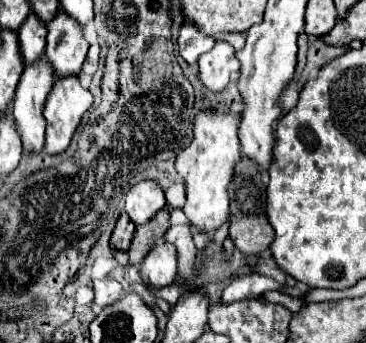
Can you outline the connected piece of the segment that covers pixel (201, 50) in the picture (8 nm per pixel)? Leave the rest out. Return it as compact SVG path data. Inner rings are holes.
M191 22L183 24L183 28L179 32L179 52L189 64L195 64L201 54L205 54L213 48L213 44L215 44L213 36L209 38Z

